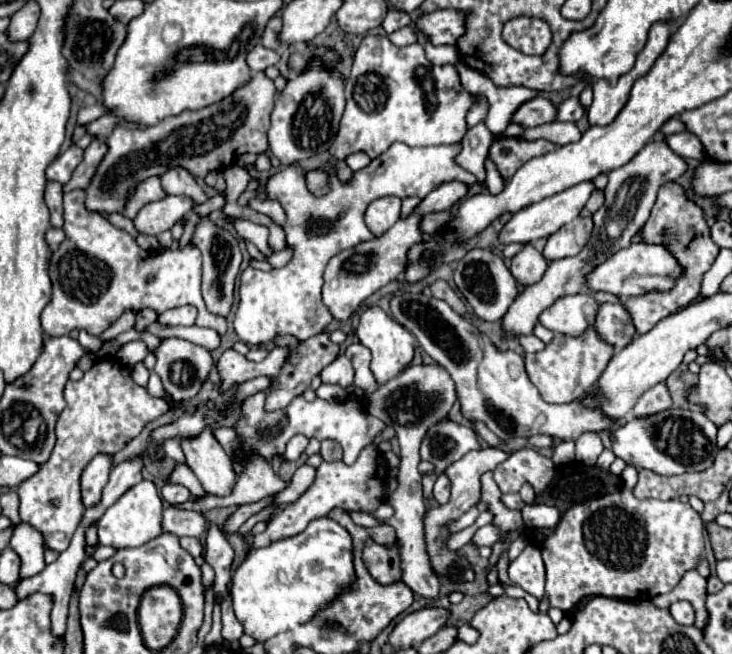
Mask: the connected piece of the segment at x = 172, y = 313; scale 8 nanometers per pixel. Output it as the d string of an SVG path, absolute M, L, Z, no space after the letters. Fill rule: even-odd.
M192 306L170 308L168 312L162 312L158 316L160 326L192 326L194 320L196 320L196 308Z

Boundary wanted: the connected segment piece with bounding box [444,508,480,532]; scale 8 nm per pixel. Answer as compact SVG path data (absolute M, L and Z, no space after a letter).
M470 508L464 516L460 516L460 518L456 518L456 520L452 520L452 522L448 522L444 528L448 530L448 532L460 532L460 530L464 530L464 528L468 528L468 526L472 526L474 524L474 520L478 518L478 510L476 508Z

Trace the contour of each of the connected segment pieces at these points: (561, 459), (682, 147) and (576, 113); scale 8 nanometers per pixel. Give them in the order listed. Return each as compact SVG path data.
M560 442L554 446L554 456L552 460L560 466L560 464L568 464L574 460L574 442Z
M678 132L678 134L670 134L666 136L666 144L672 148L672 152L676 152L682 158L704 158L704 150L702 144L696 136L692 136L690 132Z
M568 98L566 102L560 104L558 108L558 118L556 120L568 120L568 122L578 122L584 114L584 106L580 104L578 98Z

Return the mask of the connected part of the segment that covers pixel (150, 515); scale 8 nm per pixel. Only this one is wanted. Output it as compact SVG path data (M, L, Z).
M142 480L124 492L98 520L98 542L102 546L114 548L132 548L146 544L148 540L160 536L160 520L162 520L162 498L158 496L156 484L152 480Z

